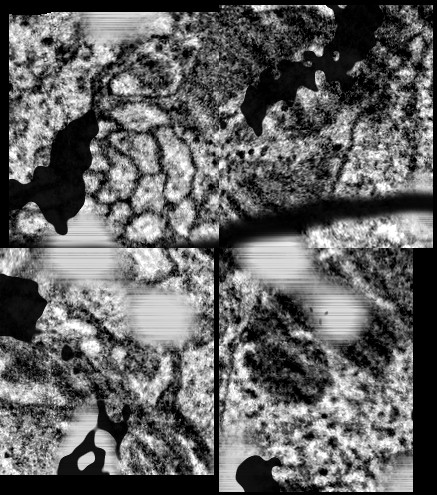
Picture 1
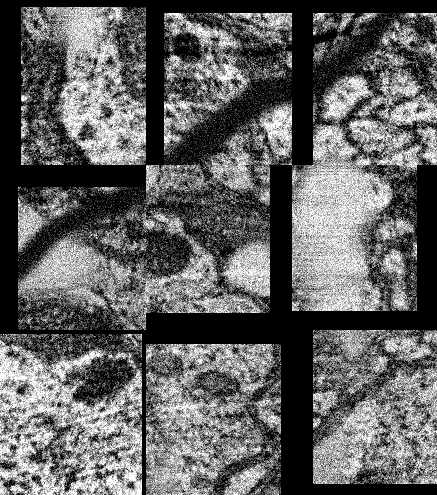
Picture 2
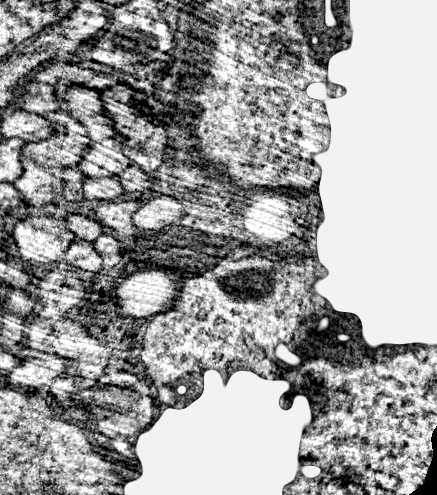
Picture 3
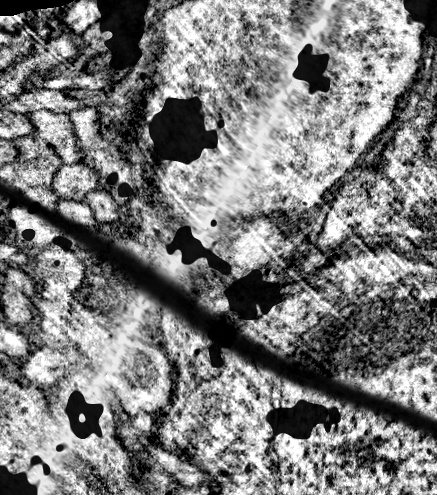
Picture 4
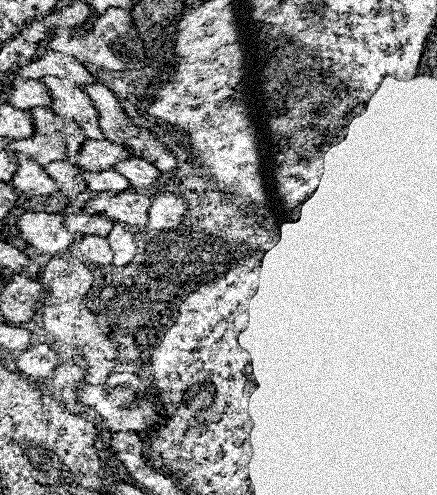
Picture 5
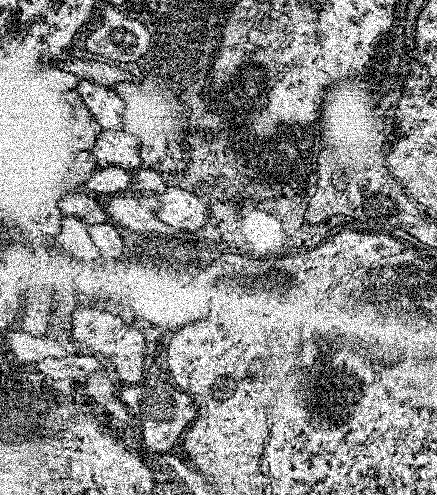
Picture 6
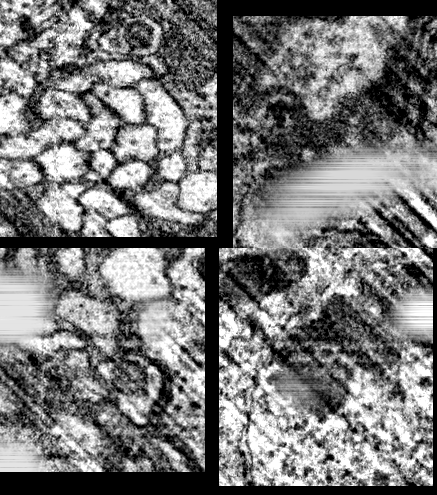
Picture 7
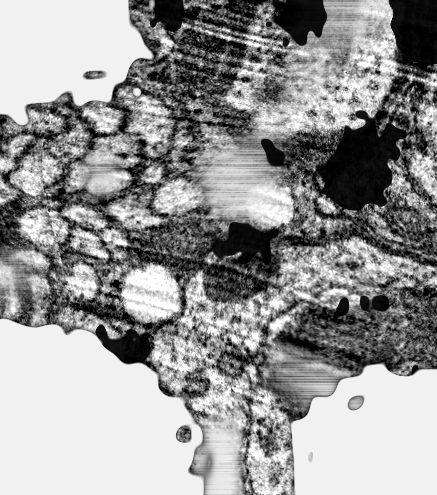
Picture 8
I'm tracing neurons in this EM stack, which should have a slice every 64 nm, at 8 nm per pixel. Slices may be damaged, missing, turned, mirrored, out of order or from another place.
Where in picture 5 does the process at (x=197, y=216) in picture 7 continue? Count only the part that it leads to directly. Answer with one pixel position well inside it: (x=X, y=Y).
(x=128, y=209)

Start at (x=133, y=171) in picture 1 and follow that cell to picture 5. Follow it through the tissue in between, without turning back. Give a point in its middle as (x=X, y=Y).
(x=58, y=139)

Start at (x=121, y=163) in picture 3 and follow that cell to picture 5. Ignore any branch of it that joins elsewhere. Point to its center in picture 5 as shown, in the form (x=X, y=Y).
(x=98, y=156)

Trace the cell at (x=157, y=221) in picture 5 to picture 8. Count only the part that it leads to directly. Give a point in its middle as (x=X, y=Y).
(x=176, y=197)

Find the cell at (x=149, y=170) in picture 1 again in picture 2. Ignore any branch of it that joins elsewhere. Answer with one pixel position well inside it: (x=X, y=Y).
(x=350, y=88)

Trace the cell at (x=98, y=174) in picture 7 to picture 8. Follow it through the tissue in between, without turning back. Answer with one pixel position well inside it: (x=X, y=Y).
(x=79, y=175)

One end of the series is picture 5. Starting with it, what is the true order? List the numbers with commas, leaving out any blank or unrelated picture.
5, 4, 3, 2, 8, 6, 7, 1

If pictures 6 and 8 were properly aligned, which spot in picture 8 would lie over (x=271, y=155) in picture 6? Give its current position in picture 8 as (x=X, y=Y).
(x=289, y=140)

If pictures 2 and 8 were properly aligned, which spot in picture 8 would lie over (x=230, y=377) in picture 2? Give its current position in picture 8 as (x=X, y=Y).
(x=181, y=377)

